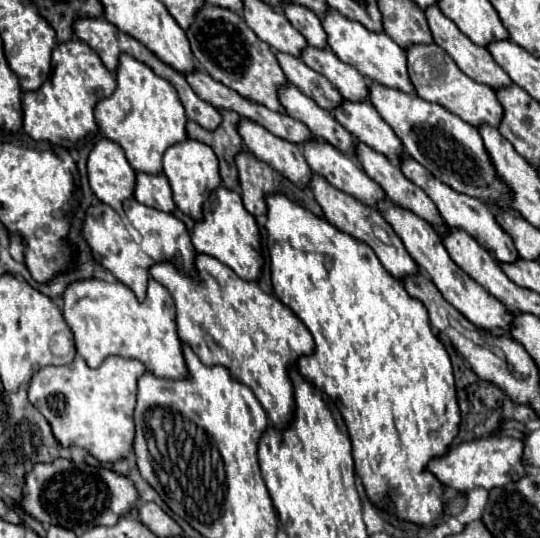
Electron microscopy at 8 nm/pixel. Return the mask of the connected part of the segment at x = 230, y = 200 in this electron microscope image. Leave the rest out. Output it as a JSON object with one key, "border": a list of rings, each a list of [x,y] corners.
{"border":[[[219,187],[215,191],[215,199],[209,205],[209,211],[201,221],[195,223],[191,233],[191,241],[197,253],[215,257],[223,265],[231,267],[245,281],[259,281],[263,269],[263,251],[261,251],[261,233],[255,217],[243,207],[239,193]]]}

